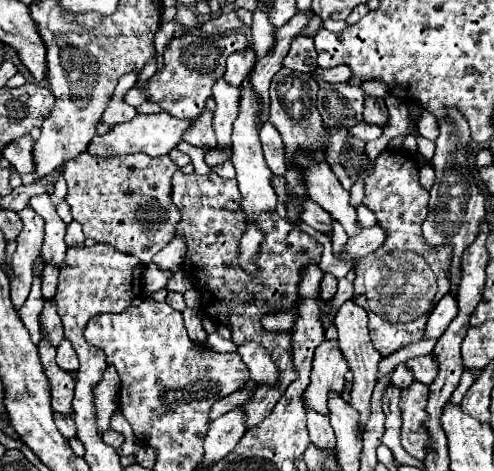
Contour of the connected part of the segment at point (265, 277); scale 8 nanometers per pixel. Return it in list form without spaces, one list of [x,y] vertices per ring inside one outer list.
[[[177,170],[171,180],[171,198],[181,212],[175,234],[183,236],[187,242],[183,268],[187,278],[193,282],[193,288],[201,294],[201,312],[213,322],[227,326],[231,330],[231,340],[237,346],[245,342],[257,342],[265,346],[279,364],[279,384],[274,387],[257,386],[253,399],[243,408],[247,416],[245,428],[251,430],[255,428],[253,424],[259,424],[271,414],[287,387],[298,377],[292,360],[291,334],[267,332],[261,324],[263,312],[277,314],[295,308],[299,302],[299,282],[303,268],[321,262],[323,244],[297,228],[291,220],[281,218],[276,212],[263,212],[255,222],[264,232],[257,260],[260,271],[256,276],[251,276],[239,266],[239,242],[247,228],[247,216],[241,208],[241,192],[235,180],[225,180],[213,172],[199,176]]]

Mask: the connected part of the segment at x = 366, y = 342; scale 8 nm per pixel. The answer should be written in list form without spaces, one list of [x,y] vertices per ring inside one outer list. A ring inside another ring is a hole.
[[[351,300],[347,304],[343,304],[337,310],[335,316],[335,326],[339,332],[339,350],[343,352],[345,360],[349,366],[350,371],[353,373],[353,384],[351,384],[351,406],[355,410],[359,410],[363,426],[367,424],[367,416],[369,416],[369,402],[371,402],[371,388],[375,386],[377,380],[377,364],[379,364],[379,352],[375,352],[371,338],[369,338],[369,328],[367,328],[367,312],[353,304]]]

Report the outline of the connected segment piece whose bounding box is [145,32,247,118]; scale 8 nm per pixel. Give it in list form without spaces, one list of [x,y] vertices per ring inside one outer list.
[[[185,32],[181,38],[171,38],[163,52],[163,68],[155,72],[145,84],[145,96],[149,102],[157,102],[163,112],[175,118],[197,118],[205,110],[205,100],[211,96],[215,80],[225,72],[223,64],[233,52],[247,48],[243,34],[229,34],[221,38],[203,38]]]

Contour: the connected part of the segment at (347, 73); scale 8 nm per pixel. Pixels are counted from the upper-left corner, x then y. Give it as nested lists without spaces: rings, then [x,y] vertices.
[[[337,66],[333,70],[315,70],[315,74],[321,72],[321,78],[327,82],[349,82],[351,80],[351,70],[347,66]]]

